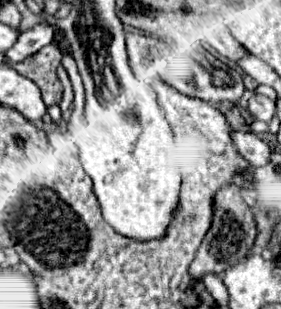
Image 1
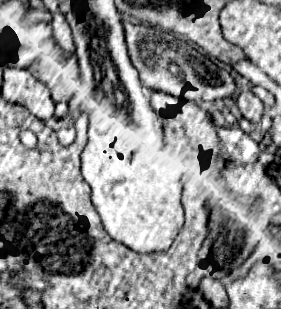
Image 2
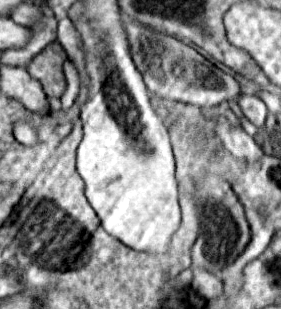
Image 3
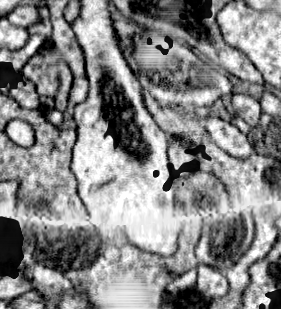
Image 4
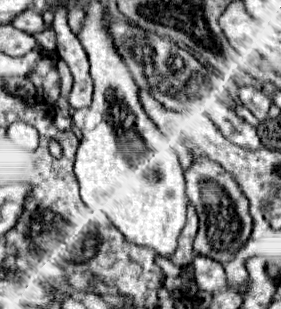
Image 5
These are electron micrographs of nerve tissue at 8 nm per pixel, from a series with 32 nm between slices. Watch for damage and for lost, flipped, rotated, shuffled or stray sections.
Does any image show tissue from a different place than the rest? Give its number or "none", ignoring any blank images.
none

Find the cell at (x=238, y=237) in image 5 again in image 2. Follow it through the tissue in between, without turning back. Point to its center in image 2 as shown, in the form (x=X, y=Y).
(x=231, y=239)

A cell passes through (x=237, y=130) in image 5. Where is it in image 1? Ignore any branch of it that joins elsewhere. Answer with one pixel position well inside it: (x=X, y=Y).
(x=248, y=145)

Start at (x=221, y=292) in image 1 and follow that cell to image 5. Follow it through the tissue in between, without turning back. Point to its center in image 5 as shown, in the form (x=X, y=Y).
(x=209, y=275)

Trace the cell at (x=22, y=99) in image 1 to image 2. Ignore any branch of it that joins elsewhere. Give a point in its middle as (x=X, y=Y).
(x=19, y=87)

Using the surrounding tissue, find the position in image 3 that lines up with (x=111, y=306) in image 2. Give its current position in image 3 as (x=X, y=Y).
(x=106, y=302)

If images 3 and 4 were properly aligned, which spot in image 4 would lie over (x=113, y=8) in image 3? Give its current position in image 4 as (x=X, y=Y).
(x=107, y=8)

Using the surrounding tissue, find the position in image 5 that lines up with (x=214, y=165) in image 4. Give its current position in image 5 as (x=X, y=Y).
(x=224, y=160)

